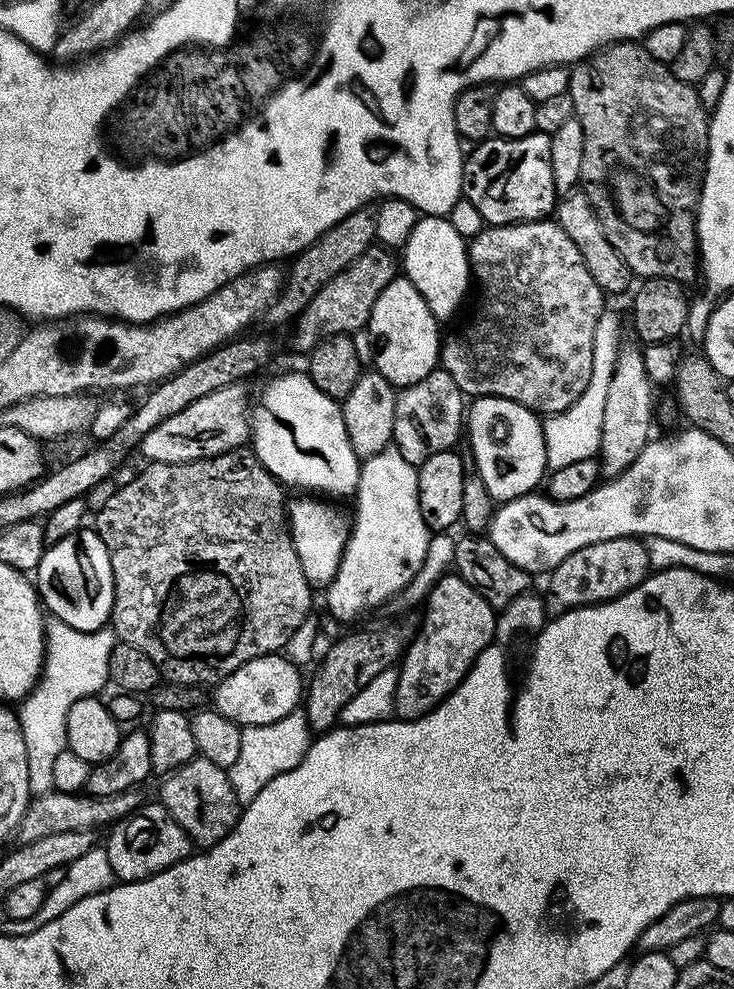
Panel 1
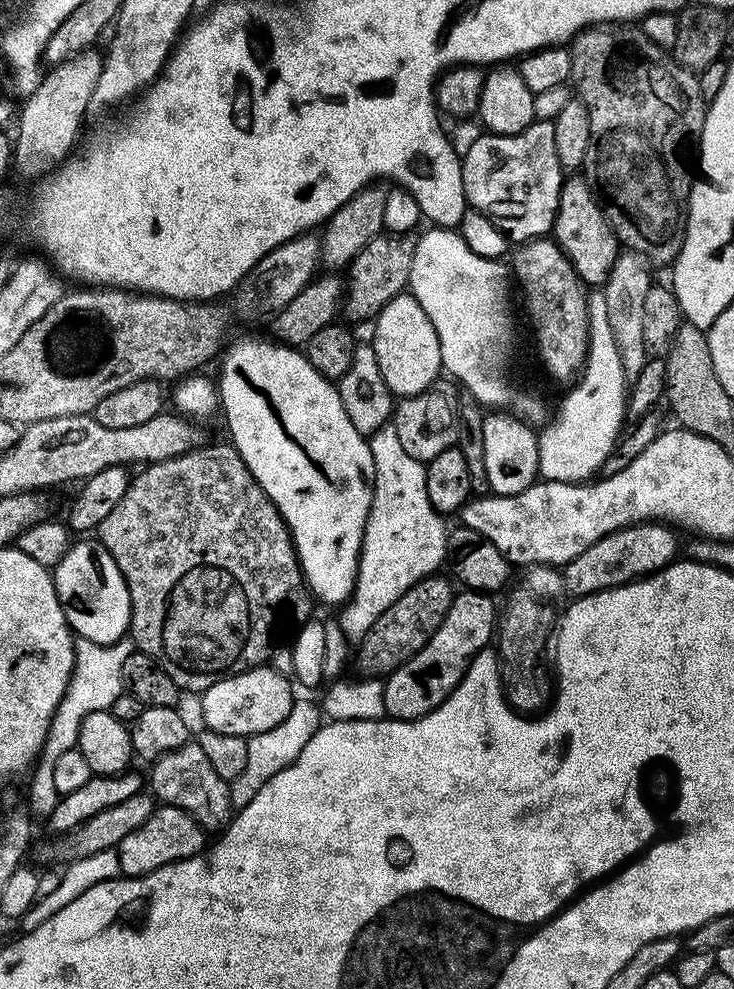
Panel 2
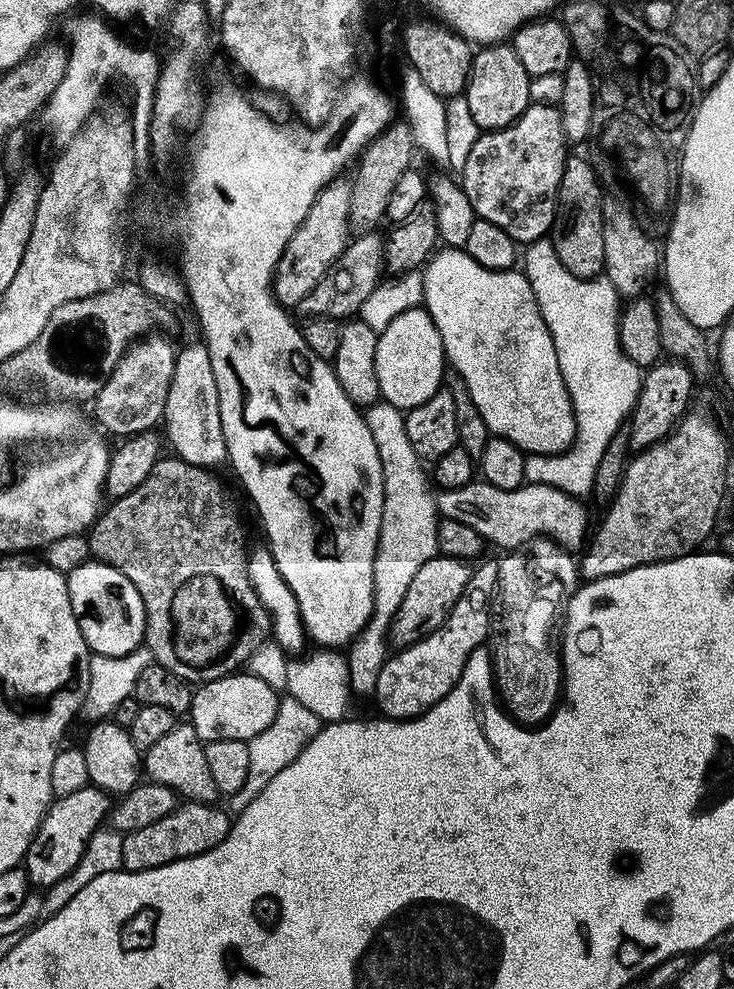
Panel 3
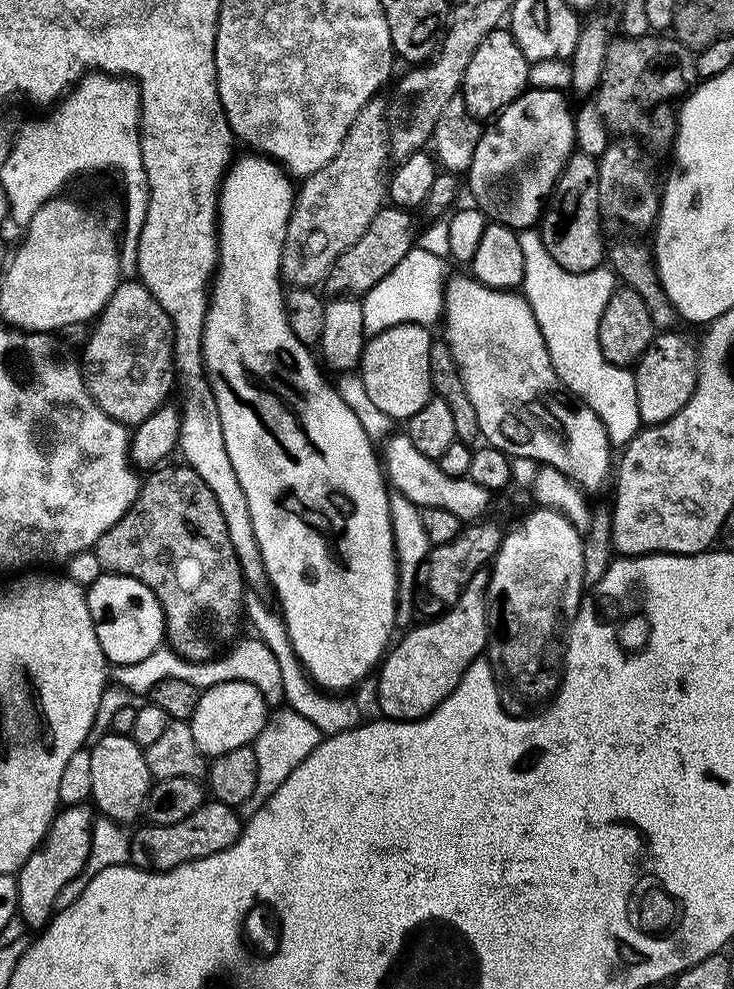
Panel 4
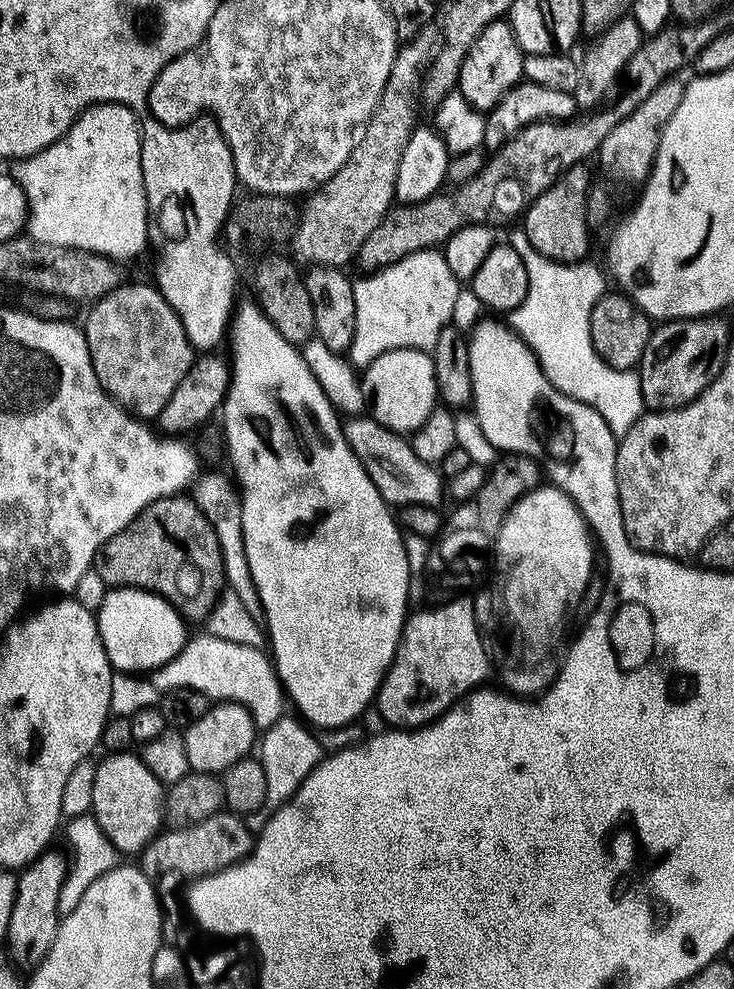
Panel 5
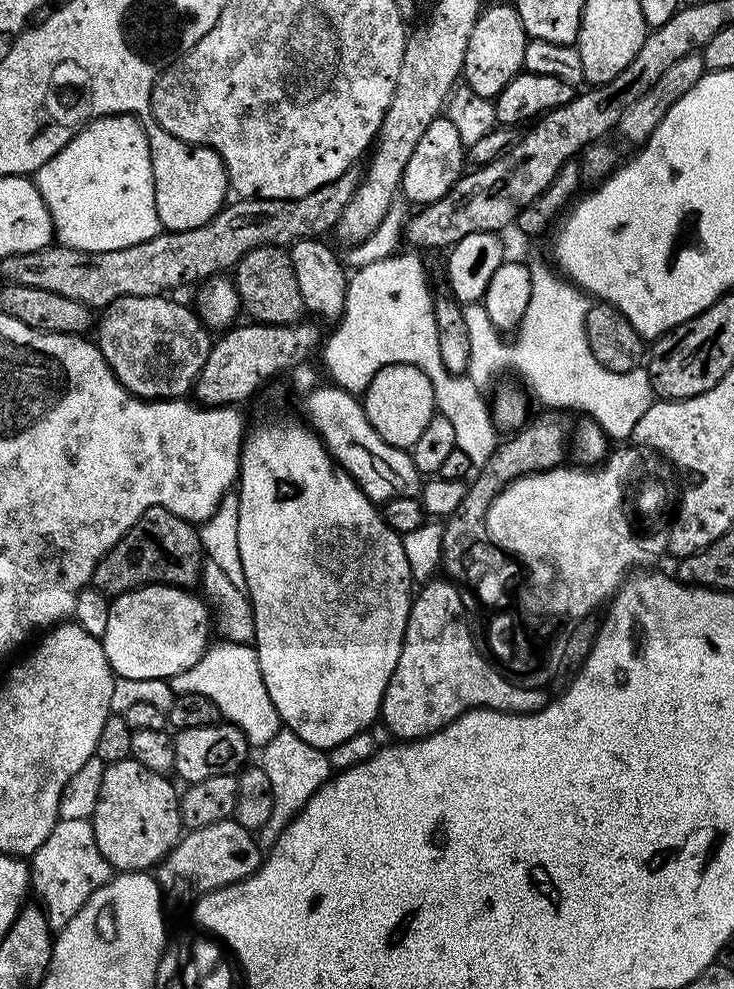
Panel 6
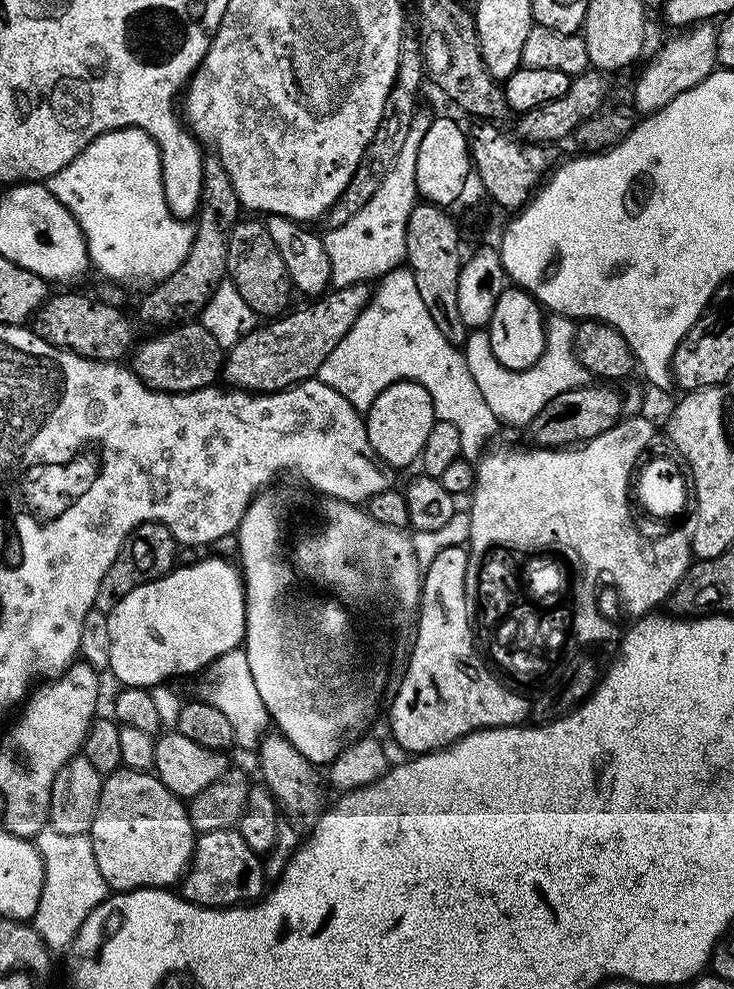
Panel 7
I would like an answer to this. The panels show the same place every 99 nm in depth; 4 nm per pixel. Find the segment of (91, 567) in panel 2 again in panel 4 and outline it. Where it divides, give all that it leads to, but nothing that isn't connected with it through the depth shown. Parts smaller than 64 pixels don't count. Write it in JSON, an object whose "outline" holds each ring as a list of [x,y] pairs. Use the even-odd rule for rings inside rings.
{"outline":[[[101,574],[92,584],[87,585],[86,595],[90,606],[90,618],[94,622],[94,634],[98,634],[98,646],[102,646],[104,659],[109,665],[133,664],[154,654],[165,643],[164,611],[156,595],[138,578]]]}

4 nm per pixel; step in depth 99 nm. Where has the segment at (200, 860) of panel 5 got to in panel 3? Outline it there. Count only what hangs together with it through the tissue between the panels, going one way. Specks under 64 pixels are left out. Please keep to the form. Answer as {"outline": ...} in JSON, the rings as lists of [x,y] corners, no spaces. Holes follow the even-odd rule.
{"outline":[[[181,803],[170,814],[166,814],[166,818],[153,822],[151,826],[123,833],[123,871],[154,870],[158,866],[166,866],[175,860],[201,856],[204,852],[214,850],[218,842],[225,840],[231,828],[232,820],[223,807],[216,804]]]}

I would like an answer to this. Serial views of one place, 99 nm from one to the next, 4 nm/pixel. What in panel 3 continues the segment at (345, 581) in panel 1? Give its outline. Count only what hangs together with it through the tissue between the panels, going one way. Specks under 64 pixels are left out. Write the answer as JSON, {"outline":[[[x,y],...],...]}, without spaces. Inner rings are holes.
{"outline":[[[382,398],[375,404],[367,405],[363,413],[382,462],[384,505],[374,558],[374,610],[368,627],[357,634],[347,649],[346,659],[353,693],[357,697],[372,698],[376,695],[378,674],[382,674],[382,666],[390,655],[392,620],[402,606],[402,598],[406,598],[406,589],[410,587],[414,574],[418,574],[418,570],[422,570],[422,566],[437,555],[438,513],[429,477],[420,469],[422,461],[410,446],[410,438],[406,438],[405,413]]]}

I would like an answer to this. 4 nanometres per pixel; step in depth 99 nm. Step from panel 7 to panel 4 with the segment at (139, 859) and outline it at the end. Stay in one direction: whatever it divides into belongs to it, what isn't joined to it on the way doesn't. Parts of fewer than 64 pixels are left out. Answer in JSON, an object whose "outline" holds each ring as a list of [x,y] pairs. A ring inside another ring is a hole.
{"outline":[[[109,731],[107,735],[96,745],[93,743],[90,748],[92,768],[90,800],[101,817],[128,826],[131,825],[131,820],[136,820],[139,816],[141,819],[142,809],[145,807],[148,792],[152,789],[154,777],[146,766],[144,749],[133,742],[131,735],[120,736],[114,731]]]}

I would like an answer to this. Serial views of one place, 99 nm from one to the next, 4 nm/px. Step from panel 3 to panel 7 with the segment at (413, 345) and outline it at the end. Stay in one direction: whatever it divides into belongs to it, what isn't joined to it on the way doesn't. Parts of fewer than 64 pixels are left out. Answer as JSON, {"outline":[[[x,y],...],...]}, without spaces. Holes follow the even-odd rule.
{"outline":[[[408,380],[395,381],[386,386],[366,411],[370,446],[374,446],[377,456],[393,470],[404,468],[407,464],[415,465],[419,461],[422,446],[426,446],[426,437],[430,434],[430,426],[436,422],[430,394],[423,386]]]}

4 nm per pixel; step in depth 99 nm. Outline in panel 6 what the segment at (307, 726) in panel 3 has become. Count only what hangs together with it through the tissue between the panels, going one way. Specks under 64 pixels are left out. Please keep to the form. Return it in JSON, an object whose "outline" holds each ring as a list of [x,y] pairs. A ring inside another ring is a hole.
{"outline":[[[284,726],[259,753],[259,767],[266,770],[266,778],[270,778],[270,790],[274,790],[274,810],[270,810],[270,820],[255,833],[256,845],[261,853],[268,853],[274,842],[286,830],[286,826],[306,806],[306,802],[333,775],[334,769],[328,761],[328,753],[323,748],[310,746],[310,742],[302,742],[298,734]]]}

